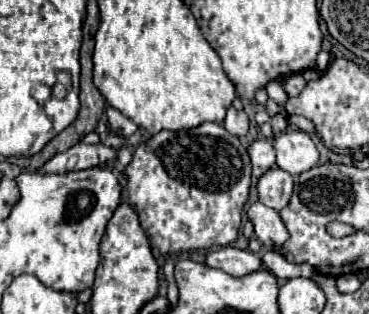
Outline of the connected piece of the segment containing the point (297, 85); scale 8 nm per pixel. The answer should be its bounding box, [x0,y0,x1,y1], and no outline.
[283,74,305,96]

